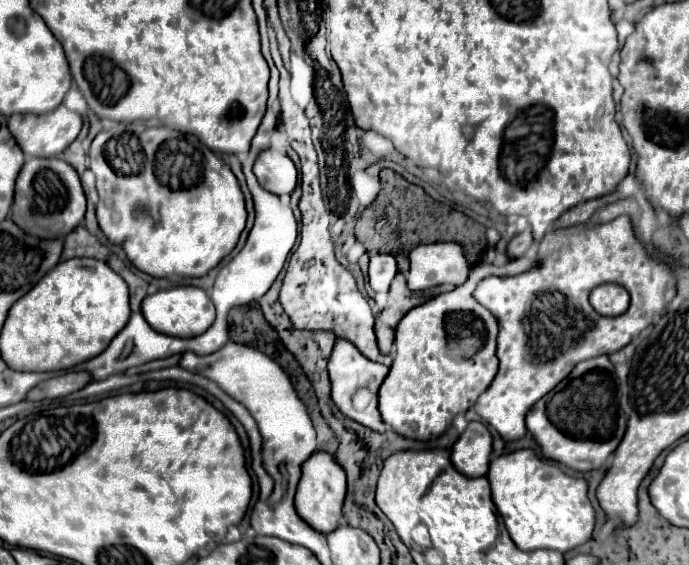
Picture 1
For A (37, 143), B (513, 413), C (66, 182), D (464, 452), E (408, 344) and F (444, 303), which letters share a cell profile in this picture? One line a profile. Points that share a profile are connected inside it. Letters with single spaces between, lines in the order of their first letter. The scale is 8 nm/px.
A
B
C
D
E F

